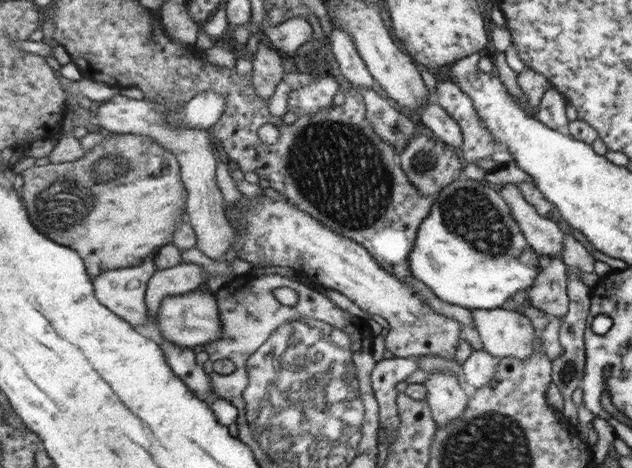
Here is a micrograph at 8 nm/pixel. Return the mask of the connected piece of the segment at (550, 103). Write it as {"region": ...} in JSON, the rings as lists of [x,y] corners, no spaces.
{"region":[[[551,87],[544,91],[534,108],[535,117],[548,128],[565,131],[565,126],[570,121],[564,113],[566,103],[562,94]]]}

